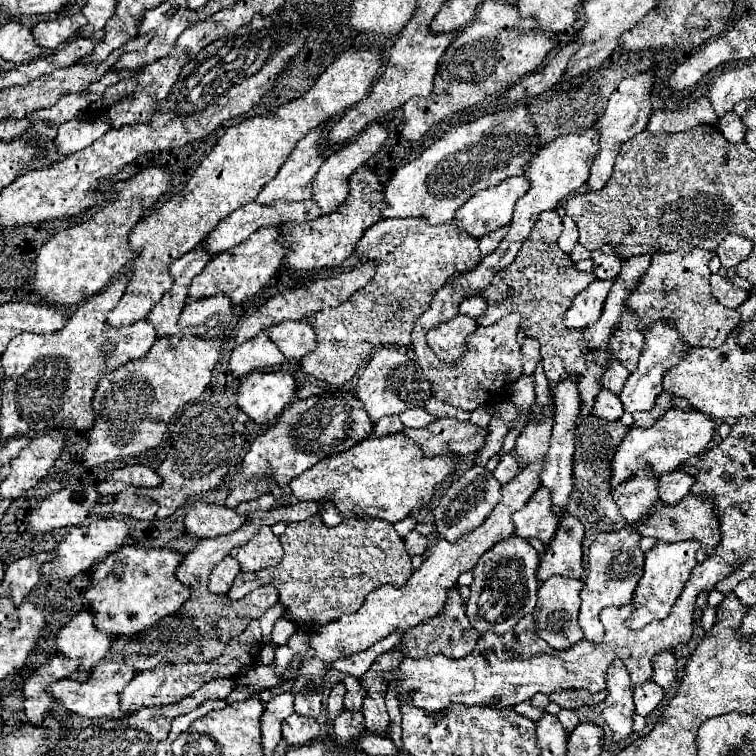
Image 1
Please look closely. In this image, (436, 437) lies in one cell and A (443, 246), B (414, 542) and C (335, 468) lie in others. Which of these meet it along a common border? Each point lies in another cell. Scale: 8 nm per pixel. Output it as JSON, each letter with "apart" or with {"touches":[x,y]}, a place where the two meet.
{"A":"apart","B":"apart","C":{"touches":[422,451]}}

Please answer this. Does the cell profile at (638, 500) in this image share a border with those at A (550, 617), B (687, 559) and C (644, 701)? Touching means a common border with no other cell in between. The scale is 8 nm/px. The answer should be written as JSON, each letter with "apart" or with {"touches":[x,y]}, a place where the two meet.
{"A":"apart","B":"apart","C":"apart"}

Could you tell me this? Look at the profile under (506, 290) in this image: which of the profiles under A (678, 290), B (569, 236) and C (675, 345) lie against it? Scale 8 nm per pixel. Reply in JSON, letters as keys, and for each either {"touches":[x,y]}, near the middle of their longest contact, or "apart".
{"A":{"touches":[620,363]},"B":{"touches":[558,237]},"C":{"touches":[624,383]}}

